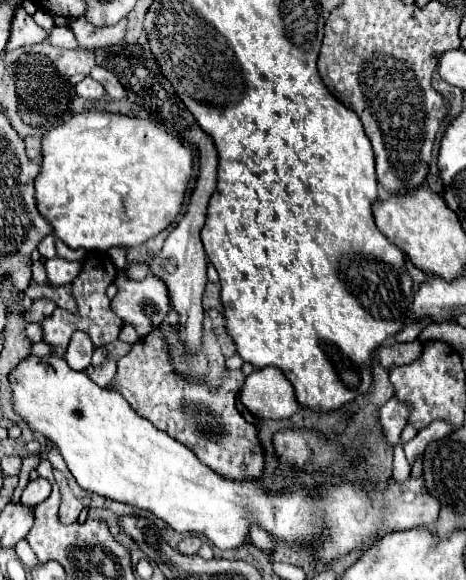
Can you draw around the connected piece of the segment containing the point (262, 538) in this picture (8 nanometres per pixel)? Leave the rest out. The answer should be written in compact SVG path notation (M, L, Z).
M252 525L250 529L250 535L252 542L264 552L268 558L271 558L276 551L276 546L272 542L272 539L263 531L259 529L256 525Z

